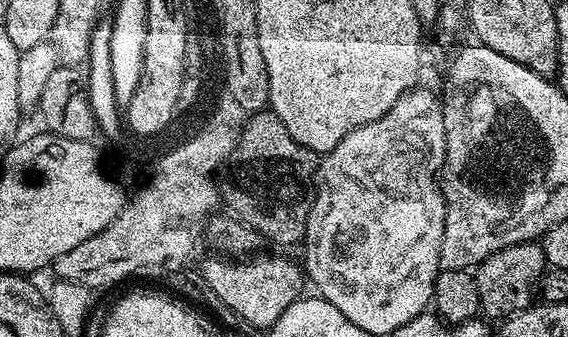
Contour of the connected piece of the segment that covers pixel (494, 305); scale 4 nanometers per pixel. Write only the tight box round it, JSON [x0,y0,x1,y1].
[475,241,546,320]

